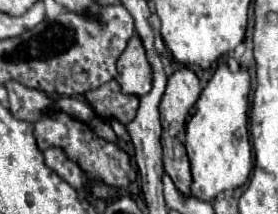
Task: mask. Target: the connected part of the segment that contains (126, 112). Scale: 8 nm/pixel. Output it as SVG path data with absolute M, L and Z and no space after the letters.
M115 79L101 85L95 91L89 91L87 99L91 101L91 105L99 117L103 117L103 119L117 117L125 125L135 117L135 111L139 107L139 99L133 95L123 95L119 89L119 83Z

